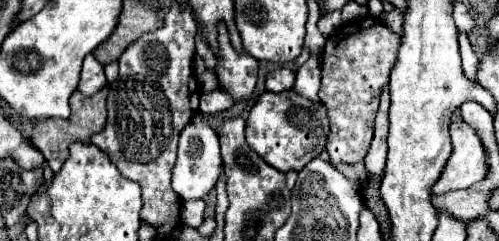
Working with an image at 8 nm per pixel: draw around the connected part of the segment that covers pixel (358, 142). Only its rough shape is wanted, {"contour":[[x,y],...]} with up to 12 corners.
{"contour":[[366,16],[322,52],[332,164],[364,160],[400,36]]}

